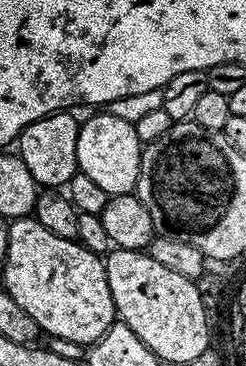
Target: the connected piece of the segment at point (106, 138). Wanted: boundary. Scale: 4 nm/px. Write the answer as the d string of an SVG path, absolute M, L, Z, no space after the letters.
M107 110L97 112L100 112L97 116L81 123L78 134L78 169L85 172L97 186L102 186L109 197L135 193L142 151L136 125L115 117Z

